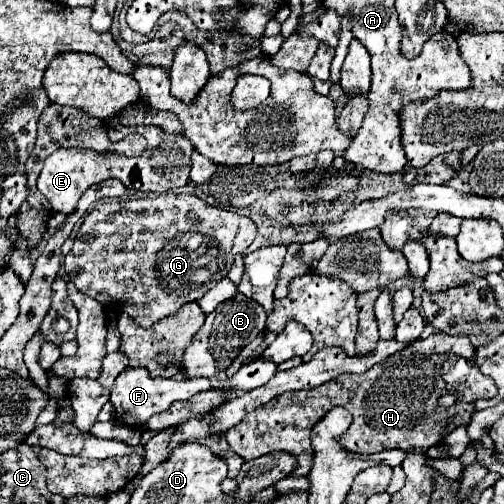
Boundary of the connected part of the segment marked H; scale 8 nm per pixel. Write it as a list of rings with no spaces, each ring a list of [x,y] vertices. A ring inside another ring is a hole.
[[[436,332],[428,338],[412,342],[408,348],[392,354],[388,360],[372,366],[364,374],[344,374],[312,390],[280,394],[272,402],[252,410],[248,418],[226,432],[230,450],[234,450],[246,462],[278,450],[288,452],[298,460],[298,466],[292,474],[306,476],[312,468],[312,426],[320,422],[320,418],[324,418],[330,408],[344,406],[354,416],[352,426],[344,438],[340,438],[340,446],[346,450],[366,456],[392,448],[400,448],[404,452],[426,452],[430,446],[442,442],[458,426],[470,424],[475,400],[496,396],[496,384],[492,378],[480,374],[480,370],[471,370],[468,380],[460,386],[464,400],[456,402],[448,410],[436,406],[440,394],[448,392],[440,370],[450,354],[460,354],[474,362],[476,348],[466,336],[448,336],[444,332]]]

